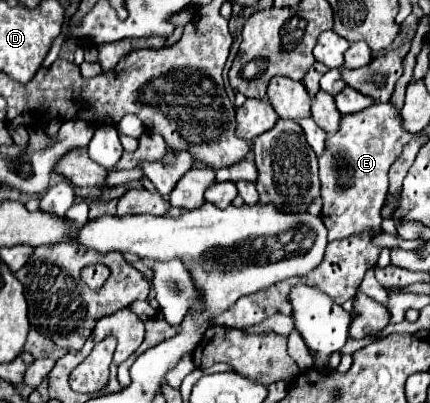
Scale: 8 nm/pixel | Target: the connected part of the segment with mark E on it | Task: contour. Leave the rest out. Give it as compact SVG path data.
M374 103L360 113L342 117L340 129L328 135L326 149L318 157L320 195L324 201L322 221L328 229L328 241L364 233L372 227L380 229L380 209L388 193L388 169L400 157L402 147L414 137L402 129L400 111L390 103Z

